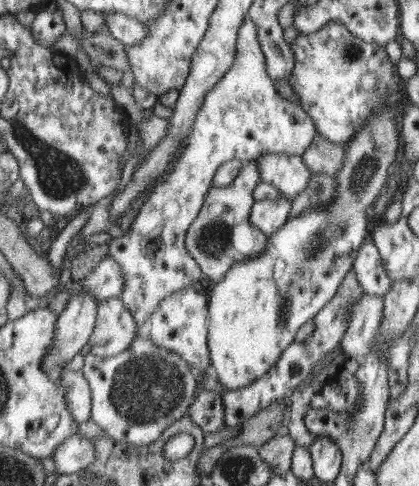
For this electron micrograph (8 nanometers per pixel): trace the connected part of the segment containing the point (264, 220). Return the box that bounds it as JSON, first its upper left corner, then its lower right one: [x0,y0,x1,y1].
[250,194,293,236]

